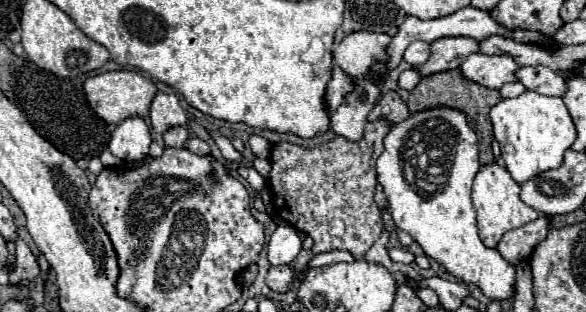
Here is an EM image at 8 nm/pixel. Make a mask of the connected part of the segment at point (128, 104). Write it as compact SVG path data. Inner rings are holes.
M107 71L107 73L99 73L95 77L87 77L83 83L87 101L91 105L91 109L105 121L105 123L119 123L121 119L127 117L147 117L149 115L149 105L157 93L157 87L151 79L143 77L137 71Z

